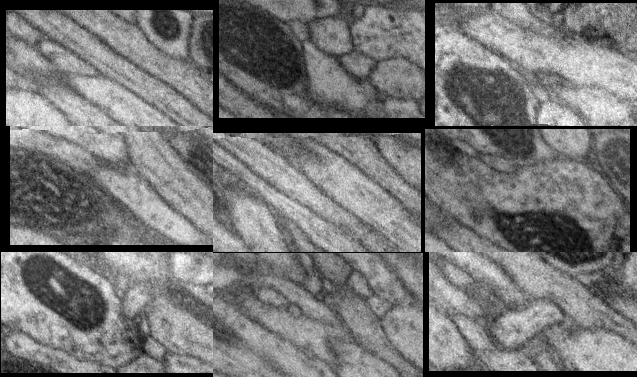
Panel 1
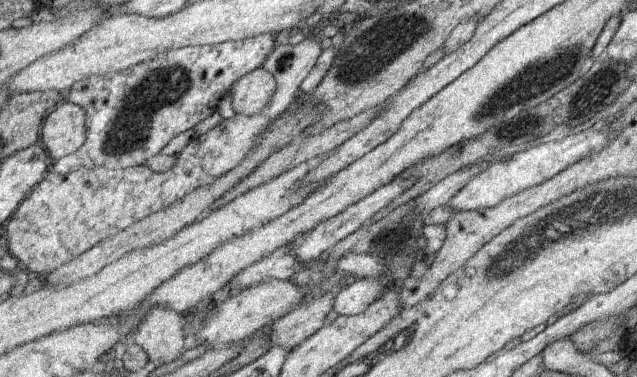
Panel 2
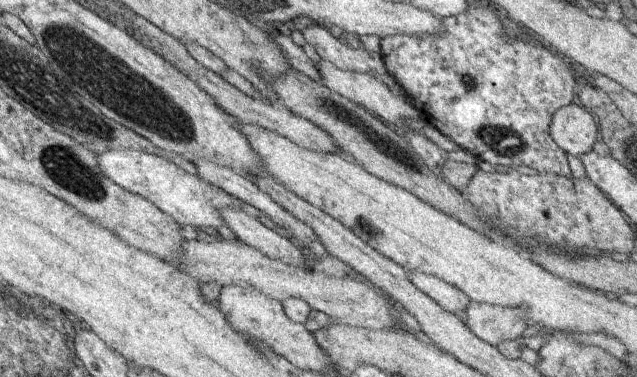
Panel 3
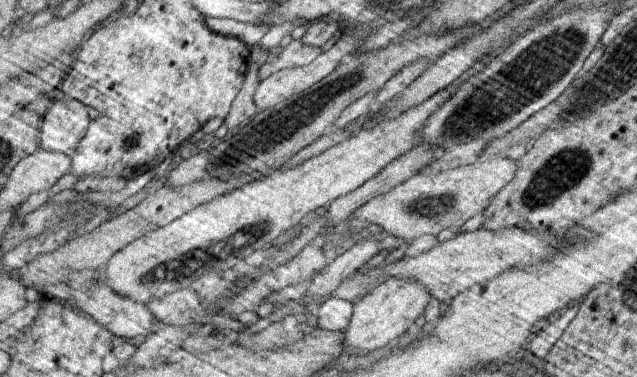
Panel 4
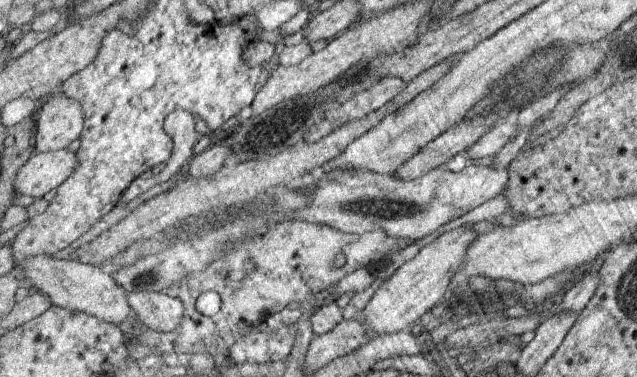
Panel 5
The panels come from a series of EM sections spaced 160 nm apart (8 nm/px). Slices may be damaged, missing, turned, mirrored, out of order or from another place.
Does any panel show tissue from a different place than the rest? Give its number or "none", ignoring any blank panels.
none

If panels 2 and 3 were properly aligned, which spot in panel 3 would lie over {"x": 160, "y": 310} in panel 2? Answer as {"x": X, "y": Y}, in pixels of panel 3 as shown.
{"x": 476, "y": 310}

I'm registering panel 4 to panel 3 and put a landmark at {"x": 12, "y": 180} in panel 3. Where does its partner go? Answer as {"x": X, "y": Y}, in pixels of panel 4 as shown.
{"x": 624, "y": 180}

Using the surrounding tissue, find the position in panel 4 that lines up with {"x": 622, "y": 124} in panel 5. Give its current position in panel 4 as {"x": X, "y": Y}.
{"x": 622, "y": 124}

